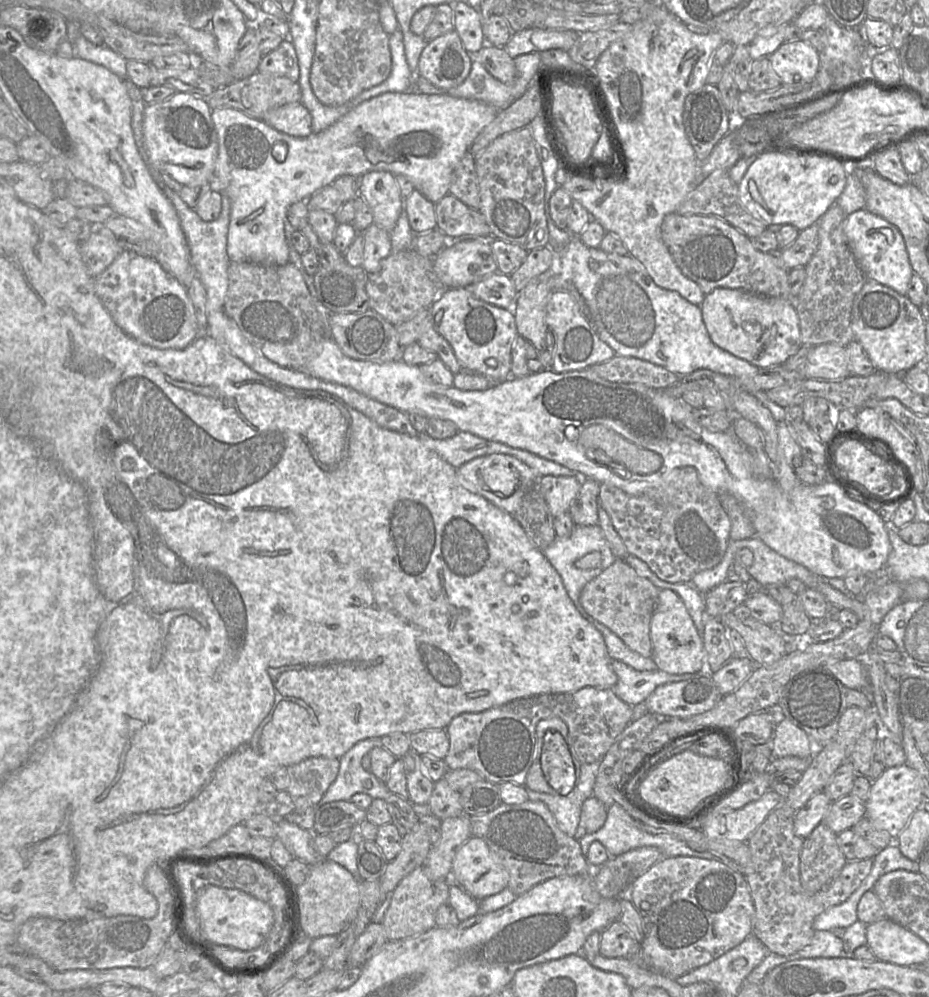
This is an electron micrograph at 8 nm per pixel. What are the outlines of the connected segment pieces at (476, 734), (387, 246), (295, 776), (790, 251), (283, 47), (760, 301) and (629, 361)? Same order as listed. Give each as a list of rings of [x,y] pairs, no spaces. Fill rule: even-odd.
[[[585,687],[575,692],[522,698],[482,712],[467,712],[455,716],[445,729],[449,737],[449,750],[444,761],[448,770],[470,769],[483,780],[494,784],[513,782],[524,786],[528,771],[536,758],[536,726],[540,720],[560,718],[567,725],[578,760],[582,764],[589,764],[601,761],[617,736],[631,722],[632,714],[632,706],[618,698],[611,689]]]
[[[372,223],[362,233],[364,258],[362,267],[367,273],[377,273],[383,260],[392,253],[390,234]]]
[[[310,757],[287,767],[286,791],[294,803],[294,812],[315,808],[336,779],[339,767],[336,757]]]
[[[818,223],[799,232],[795,242],[789,247],[779,250],[784,266],[791,270],[796,267],[805,267],[811,260],[819,245]]]
[[[284,38],[275,50],[262,56],[258,71],[265,74],[285,76],[294,82],[298,82],[300,67],[291,40]]]
[[[716,288],[705,295],[699,306],[711,341],[758,368],[782,365],[802,346],[799,317],[791,298],[766,297],[741,289]]]
[[[614,356],[589,367],[597,376],[615,383],[635,383],[654,389],[666,389],[680,376],[662,366],[634,357]]]

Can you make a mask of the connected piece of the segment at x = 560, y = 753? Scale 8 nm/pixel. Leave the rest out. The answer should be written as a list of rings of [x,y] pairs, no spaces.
[[[555,730],[543,736],[540,763],[546,781],[554,789],[571,787],[577,783],[577,772],[564,737]]]

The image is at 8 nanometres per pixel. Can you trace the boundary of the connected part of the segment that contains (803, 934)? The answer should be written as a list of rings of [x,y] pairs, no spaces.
[[[775,809],[746,842],[751,863],[744,876],[755,908],[751,935],[758,938],[770,953],[786,956],[808,946],[814,935],[816,917],[846,901],[860,887],[873,866],[873,859],[848,861],[829,885],[815,894],[807,894],[800,879],[803,840],[795,833],[793,818],[779,818]]]

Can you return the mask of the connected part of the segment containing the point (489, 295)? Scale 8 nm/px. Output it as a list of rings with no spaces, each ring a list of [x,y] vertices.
[[[495,272],[469,287],[473,297],[493,306],[507,309],[516,299],[516,289],[509,275]]]

